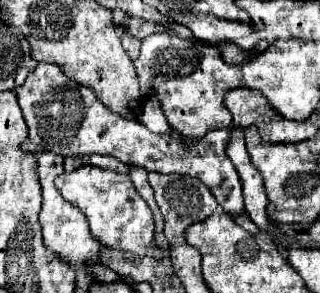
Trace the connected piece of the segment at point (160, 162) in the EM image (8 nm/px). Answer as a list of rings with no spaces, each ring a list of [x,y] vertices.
[[[38,64],[26,78],[26,82],[22,86],[18,86],[16,90],[18,96],[18,104],[22,108],[24,120],[28,124],[30,130],[30,140],[40,148],[40,150],[48,150],[60,156],[84,156],[84,154],[108,154],[118,158],[124,164],[130,166],[142,166],[148,172],[162,172],[162,174],[186,174],[186,176],[194,176],[200,178],[210,192],[214,194],[214,198],[218,200],[218,204],[224,208],[224,212],[228,214],[242,214],[244,212],[244,202],[242,202],[242,186],[240,186],[240,178],[236,168],[232,166],[232,162],[226,156],[226,146],[228,146],[228,134],[230,130],[222,128],[222,130],[212,130],[208,132],[202,140],[196,140],[192,144],[192,148],[186,148],[186,144],[182,144],[182,136],[174,136],[172,132],[166,134],[154,134],[150,132],[146,126],[142,126],[138,120],[130,120],[130,118],[122,118],[114,112],[110,112],[100,100],[98,96],[90,90],[90,88],[82,88],[80,84],[76,84],[74,80],[68,80],[64,76],[64,72],[56,66],[56,64]]]

